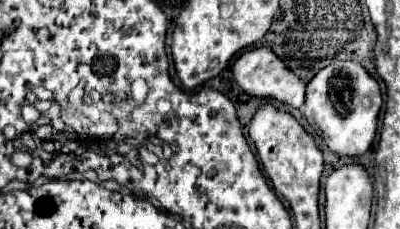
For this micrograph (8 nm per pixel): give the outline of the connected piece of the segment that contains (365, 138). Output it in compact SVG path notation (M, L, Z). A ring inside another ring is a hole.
M352 60L334 62L318 72L306 86L306 102L302 114L310 128L326 142L328 150L336 156L362 156L372 146L376 136L378 112L382 106L382 94L378 82Z

